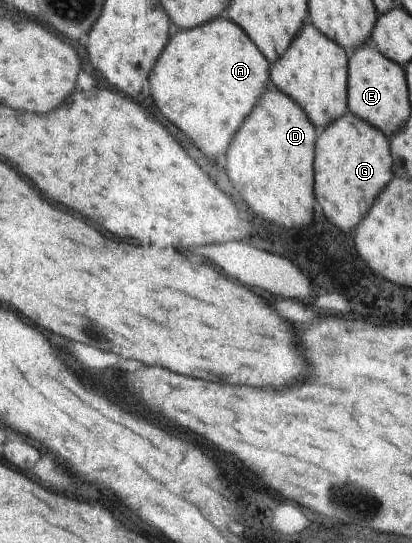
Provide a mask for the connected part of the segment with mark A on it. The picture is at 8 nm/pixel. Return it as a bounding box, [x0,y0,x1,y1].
[149,16,271,159]

